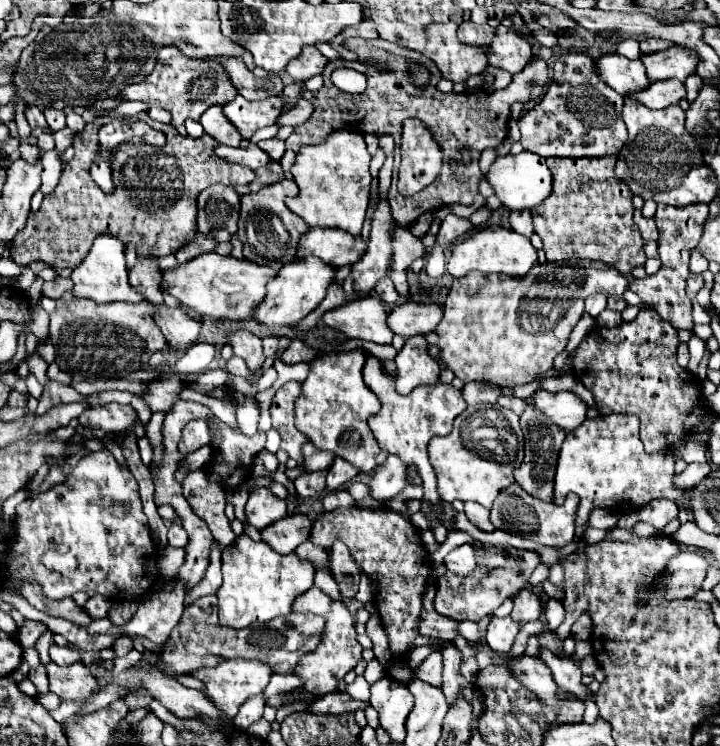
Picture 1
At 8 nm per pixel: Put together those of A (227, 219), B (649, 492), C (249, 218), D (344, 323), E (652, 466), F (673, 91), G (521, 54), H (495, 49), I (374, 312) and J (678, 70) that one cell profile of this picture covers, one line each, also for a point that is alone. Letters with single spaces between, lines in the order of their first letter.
A
B E
C
D I
F
G H
J

